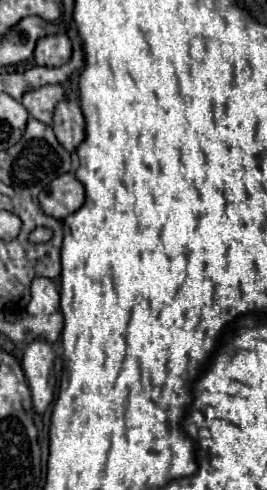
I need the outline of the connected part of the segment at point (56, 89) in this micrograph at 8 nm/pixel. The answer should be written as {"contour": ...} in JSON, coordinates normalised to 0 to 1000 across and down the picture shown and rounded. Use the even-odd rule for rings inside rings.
{"contour":[[[169,171],[169,176],[146,176],[146,180],[101,184],[86,192],[79,208],[124,241],[154,245],[161,253],[191,253],[199,220],[243,196],[251,196],[251,184],[228,171]]]}

